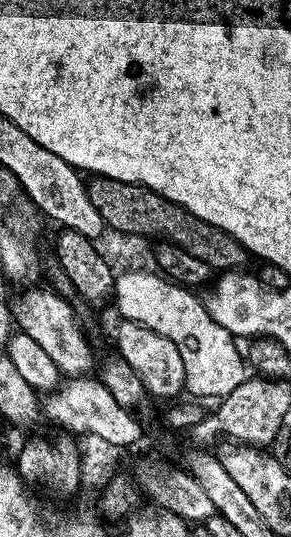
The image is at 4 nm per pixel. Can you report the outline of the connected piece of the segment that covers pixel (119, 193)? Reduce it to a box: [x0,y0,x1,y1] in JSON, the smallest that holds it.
[85,175,247,271]

